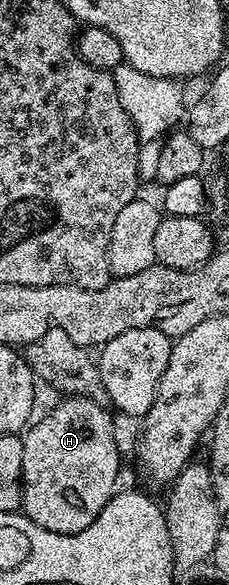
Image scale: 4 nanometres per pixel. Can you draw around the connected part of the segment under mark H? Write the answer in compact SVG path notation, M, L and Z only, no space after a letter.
M69 395L61 398L47 413L49 415L40 420L37 418L22 435L22 511L30 521L50 533L73 535L90 526L118 490L120 447L116 444L116 427L112 424L113 412L103 402L88 399L85 395Z

